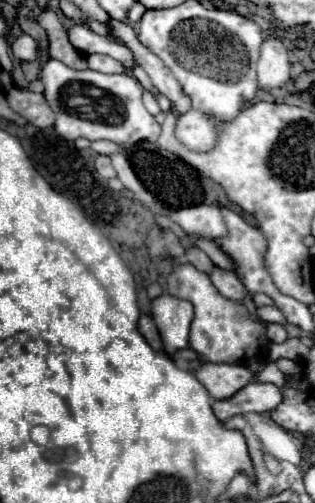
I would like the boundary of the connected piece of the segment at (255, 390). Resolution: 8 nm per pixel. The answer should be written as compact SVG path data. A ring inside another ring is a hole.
M247 384L237 394L227 400L215 400L213 412L215 416L225 422L231 416L247 414L247 412L269 412L281 402L281 392L275 384Z

